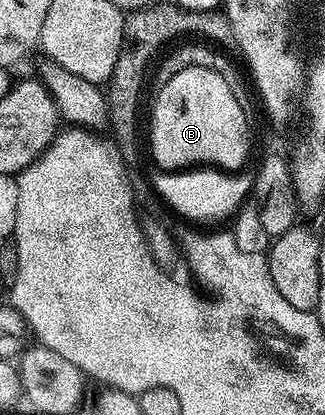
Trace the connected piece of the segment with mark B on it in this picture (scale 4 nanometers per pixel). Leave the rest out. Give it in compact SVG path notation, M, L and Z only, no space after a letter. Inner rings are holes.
M188 69L185 75L176 75L168 88L155 94L150 116L150 155L152 151L153 161L164 170L161 172L180 173L201 165L239 171L245 166L250 141L242 135L240 107L235 107L224 83L219 83L216 75L208 75L207 69Z

